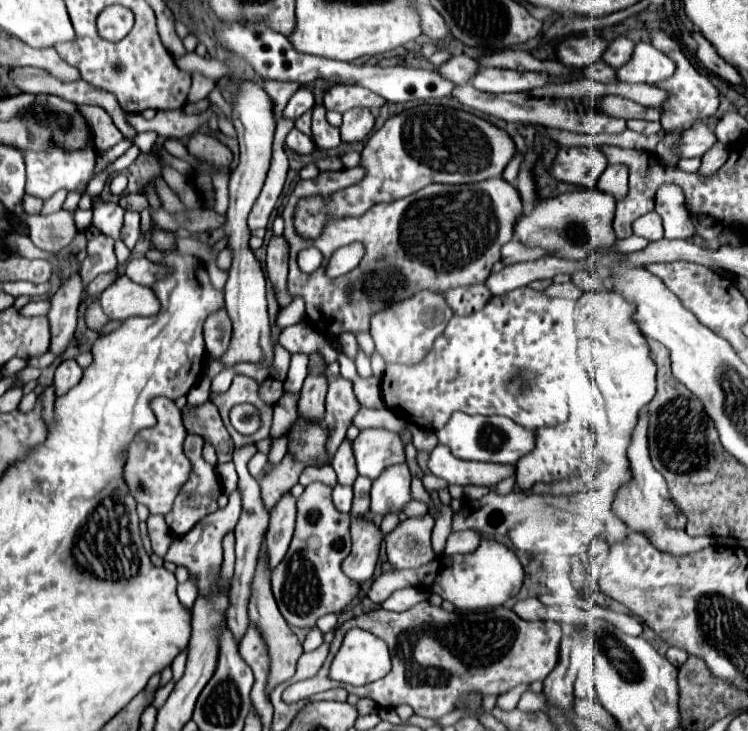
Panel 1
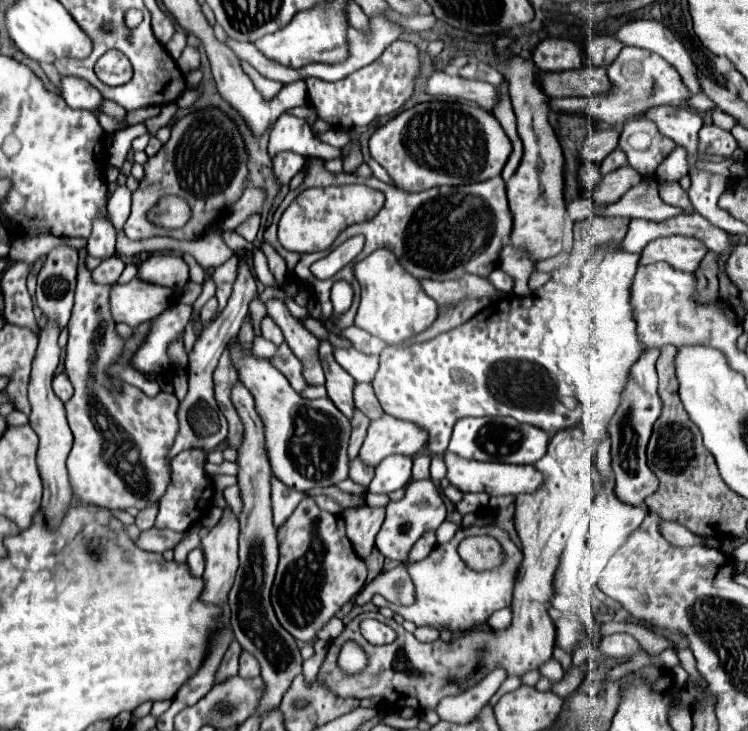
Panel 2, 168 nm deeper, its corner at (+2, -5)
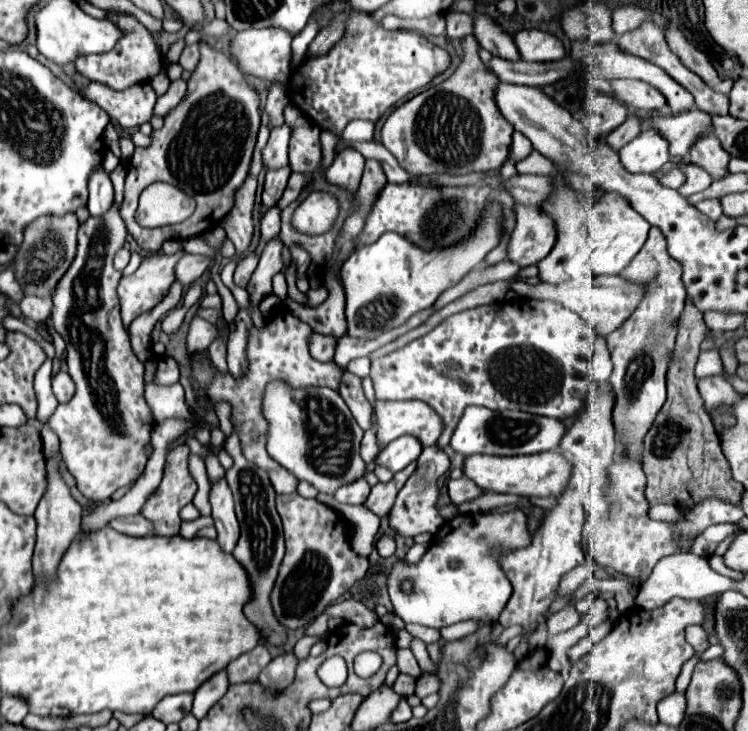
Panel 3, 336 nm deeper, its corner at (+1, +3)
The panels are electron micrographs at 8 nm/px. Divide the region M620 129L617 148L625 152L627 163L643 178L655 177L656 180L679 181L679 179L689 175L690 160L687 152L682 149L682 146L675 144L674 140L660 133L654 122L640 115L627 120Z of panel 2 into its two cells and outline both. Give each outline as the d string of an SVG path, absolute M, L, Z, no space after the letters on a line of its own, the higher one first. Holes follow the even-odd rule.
M642 115L627 120L620 129L621 133L619 133L619 144L617 148L625 152L627 163L635 171L638 171L639 175L642 175L643 178L655 177L658 165L663 160L666 160L666 157L670 156L671 152L674 152L676 149L677 144L674 143L674 140L660 133L658 126L654 122L645 119Z
M676 145L674 152L666 157L656 169L655 179L664 181L679 181L684 176L689 175L689 163L687 152L682 149L682 146Z

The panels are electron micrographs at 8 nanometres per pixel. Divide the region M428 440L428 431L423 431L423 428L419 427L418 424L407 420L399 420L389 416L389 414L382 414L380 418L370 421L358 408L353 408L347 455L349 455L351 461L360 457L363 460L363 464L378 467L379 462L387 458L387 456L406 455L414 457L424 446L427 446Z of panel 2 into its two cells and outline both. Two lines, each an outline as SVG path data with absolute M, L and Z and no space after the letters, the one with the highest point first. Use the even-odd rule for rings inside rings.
M353 408L351 435L347 449L347 455L349 455L351 461L354 461L354 458L359 457L359 450L367 436L370 424L371 421L364 413L360 412L358 408Z
M382 414L371 421L367 436L359 450L363 464L378 467L379 462L391 455L417 455L429 440L428 431L423 431L418 424L399 420Z

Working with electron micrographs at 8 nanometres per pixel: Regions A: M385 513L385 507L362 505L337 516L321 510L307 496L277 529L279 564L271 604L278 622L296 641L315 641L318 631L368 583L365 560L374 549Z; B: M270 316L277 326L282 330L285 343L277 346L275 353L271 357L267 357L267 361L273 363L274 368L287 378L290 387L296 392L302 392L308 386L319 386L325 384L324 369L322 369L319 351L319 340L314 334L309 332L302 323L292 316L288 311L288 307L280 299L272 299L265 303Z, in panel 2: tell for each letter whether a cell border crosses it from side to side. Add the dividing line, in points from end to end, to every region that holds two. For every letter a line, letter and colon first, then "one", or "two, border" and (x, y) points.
A: two, border (339, 516), (343, 519), (345, 534), (353, 550), (364, 560)
B: two, border (284, 343), (301, 364), (303, 377), (309, 385)

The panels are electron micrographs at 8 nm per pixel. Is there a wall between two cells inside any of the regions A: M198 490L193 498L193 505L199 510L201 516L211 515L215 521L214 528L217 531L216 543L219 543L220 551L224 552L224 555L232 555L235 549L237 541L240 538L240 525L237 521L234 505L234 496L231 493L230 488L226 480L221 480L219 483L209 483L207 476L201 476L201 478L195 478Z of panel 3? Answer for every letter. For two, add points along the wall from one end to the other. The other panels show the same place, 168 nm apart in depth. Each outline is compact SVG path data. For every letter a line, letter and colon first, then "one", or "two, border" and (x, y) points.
A: two, border (211, 484), (209, 493), (211, 514)

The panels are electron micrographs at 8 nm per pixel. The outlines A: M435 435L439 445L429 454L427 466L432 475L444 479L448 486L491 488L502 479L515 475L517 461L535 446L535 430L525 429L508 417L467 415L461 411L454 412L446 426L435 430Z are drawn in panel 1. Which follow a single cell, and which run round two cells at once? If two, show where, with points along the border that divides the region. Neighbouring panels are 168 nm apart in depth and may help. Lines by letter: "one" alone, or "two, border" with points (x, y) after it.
A: two, border (439, 444), (444, 444), (456, 457), (464, 460), (498, 462), (514, 466)

